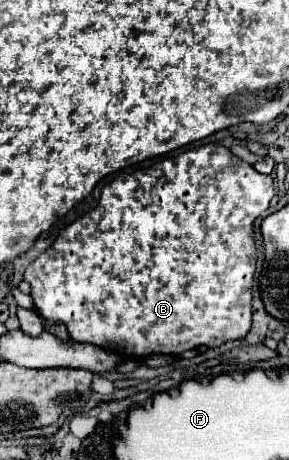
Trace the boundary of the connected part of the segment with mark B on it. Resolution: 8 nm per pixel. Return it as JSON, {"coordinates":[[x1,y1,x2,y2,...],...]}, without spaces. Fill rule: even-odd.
{"coordinates":[[201,145,185,153,165,157,151,167,141,167,131,173,119,173,103,191,99,205,83,215,81,219,67,225,55,243,41,253,25,271,23,279,31,285,31,297,35,301,35,311,51,323,63,323,69,331,71,341,93,343,105,349,113,349,117,355,129,357,149,357,155,353,183,353,195,347,219,347,233,339,243,339,251,329,251,301,253,301,253,277,257,269,257,243,253,237,255,219,269,207,273,199,273,179,271,175,257,173,249,163,235,157,227,147,221,145]]}

